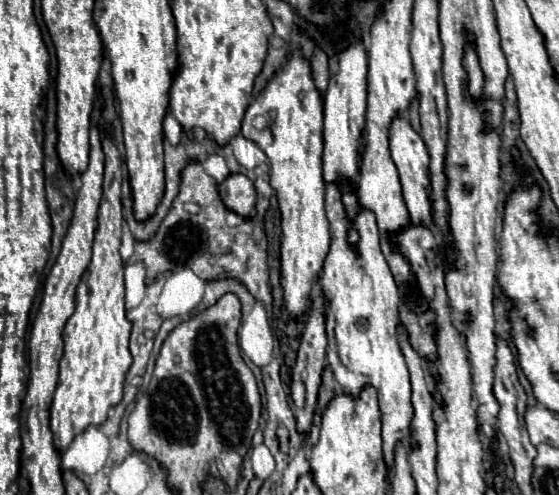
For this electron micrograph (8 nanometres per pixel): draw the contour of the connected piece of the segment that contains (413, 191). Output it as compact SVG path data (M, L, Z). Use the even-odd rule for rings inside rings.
M396 117L390 125L390 153L392 153L392 161L400 173L400 183L402 183L402 193L404 193L404 201L410 213L410 221L412 223L424 223L430 225L430 201L428 201L428 149L422 141L422 137L412 129L410 121L406 117Z

